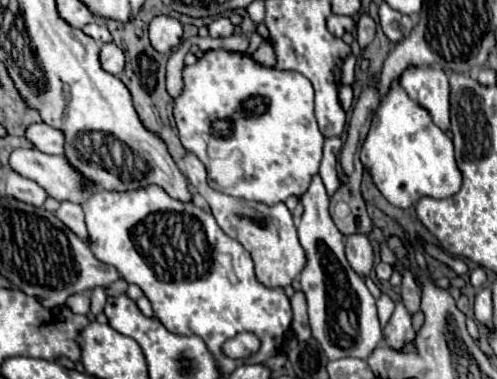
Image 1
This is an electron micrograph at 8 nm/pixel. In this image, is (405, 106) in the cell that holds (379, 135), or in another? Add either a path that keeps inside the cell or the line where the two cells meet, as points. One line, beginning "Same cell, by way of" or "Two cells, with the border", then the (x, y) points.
Same cell, by way of (390, 121)

